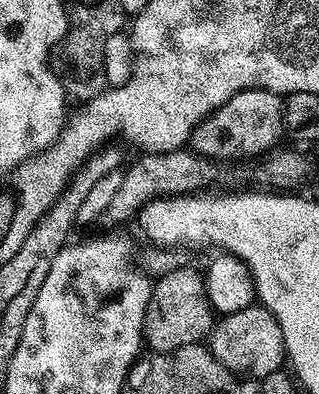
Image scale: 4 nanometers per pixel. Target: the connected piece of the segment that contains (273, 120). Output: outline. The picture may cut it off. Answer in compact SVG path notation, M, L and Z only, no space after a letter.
M245 88L214 110L192 132L191 151L218 160L260 156L281 143L284 131L284 102L265 88Z

